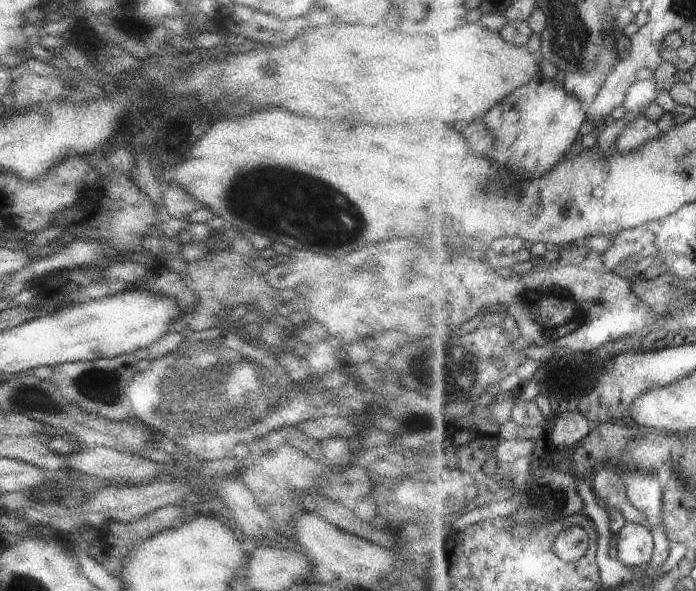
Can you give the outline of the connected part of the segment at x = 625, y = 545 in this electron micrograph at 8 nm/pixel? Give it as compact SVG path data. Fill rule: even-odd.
M627 522L617 536L617 560L630 568L648 566L654 548L654 535L643 523Z

